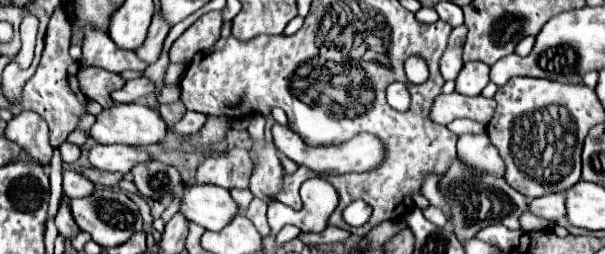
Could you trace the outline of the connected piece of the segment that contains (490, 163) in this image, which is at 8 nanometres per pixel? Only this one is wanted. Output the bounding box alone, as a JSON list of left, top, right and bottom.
[458,134,504,176]

